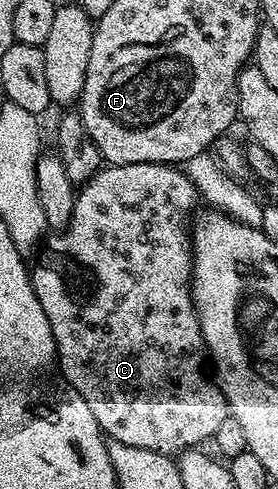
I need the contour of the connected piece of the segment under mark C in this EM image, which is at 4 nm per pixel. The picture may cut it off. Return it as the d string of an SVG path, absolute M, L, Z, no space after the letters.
M146 162L145 164L121 164L113 166L110 164L104 165L89 179L83 183L78 191L75 207L73 208L73 216L69 220L69 224L63 231L55 232L46 239L47 251L39 258L39 263L36 266L30 267L29 273L31 283L33 284L33 292L37 292L37 300L41 300L41 309L45 311L45 320L49 320L49 328L53 332L53 340L55 341L55 357L59 367L59 373L63 376L63 381L68 382L71 387L77 392L81 392L81 400L85 400L85 404L89 404L89 408L93 411L93 416L97 416L97 424L103 430L104 435L111 442L120 442L121 444L129 444L133 448L149 448L153 452L161 452L168 456L178 456L185 450L199 448L204 445L203 441L214 439L217 428L221 428L221 424L229 416L227 409L227 401L221 392L218 382L214 377L209 376L203 371L203 362L205 366L205 347L203 344L203 333L199 327L199 317L195 311L195 301L191 298L191 240L189 237L189 222L183 219L183 210L191 210L195 206L195 201L199 202L201 195L195 188L195 183L191 182L187 173L185 173L178 165L164 164L161 162Z

